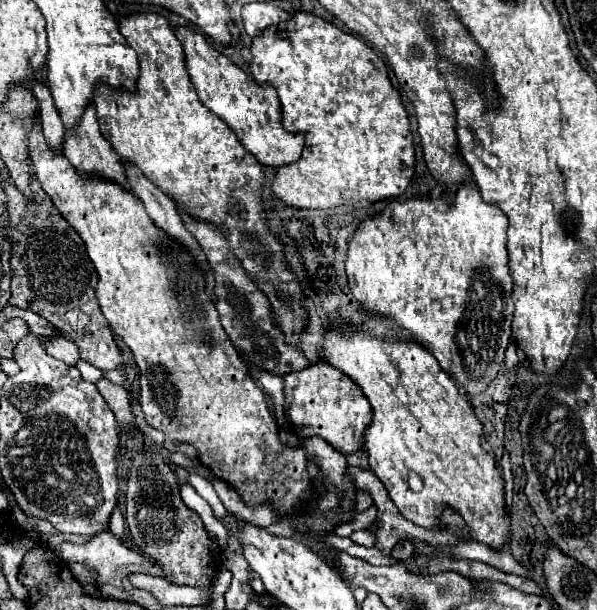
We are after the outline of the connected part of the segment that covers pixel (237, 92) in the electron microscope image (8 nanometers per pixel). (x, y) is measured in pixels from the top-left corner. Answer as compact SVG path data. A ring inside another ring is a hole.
M176 26L174 32L184 48L186 70L200 100L236 132L242 146L248 148L258 162L274 168L294 162L302 152L304 134L292 134L280 126L280 102L276 88L268 82L258 84L252 80L228 56L212 48L212 44L200 32L194 32L188 26Z

